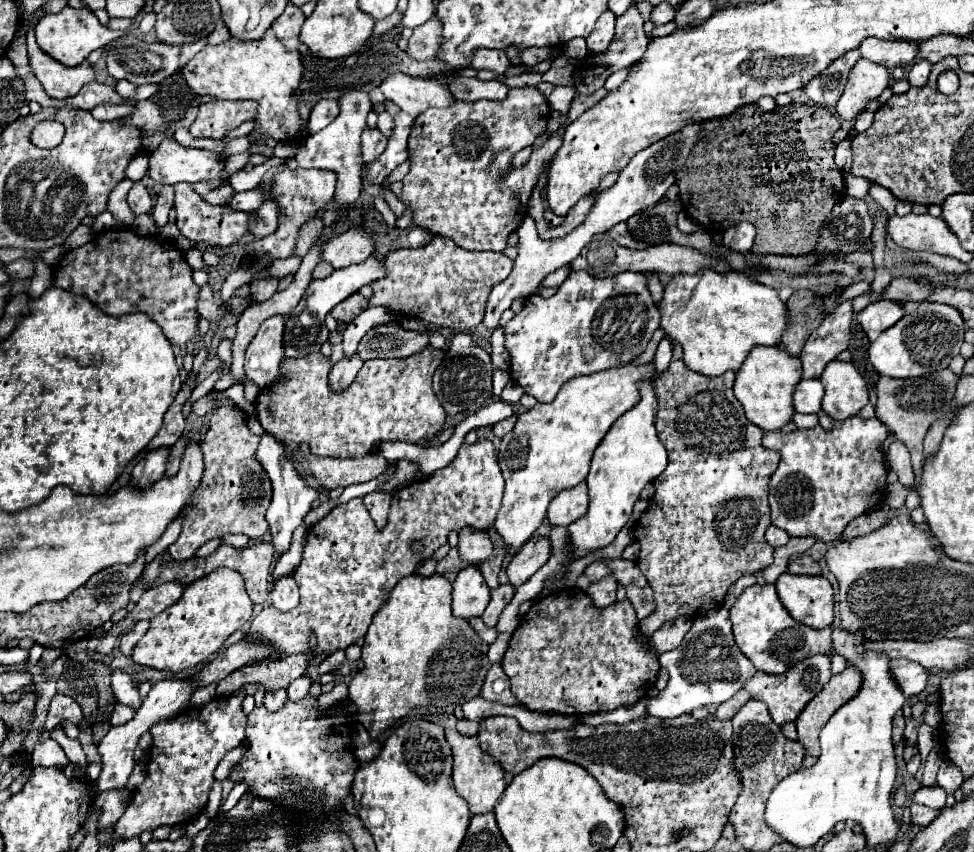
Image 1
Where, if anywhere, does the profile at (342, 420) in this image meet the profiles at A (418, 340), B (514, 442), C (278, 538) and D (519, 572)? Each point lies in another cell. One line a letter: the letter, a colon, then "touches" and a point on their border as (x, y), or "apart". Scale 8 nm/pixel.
A: touches (397, 358)
B: apart
C: touches (276, 439)
D: apart

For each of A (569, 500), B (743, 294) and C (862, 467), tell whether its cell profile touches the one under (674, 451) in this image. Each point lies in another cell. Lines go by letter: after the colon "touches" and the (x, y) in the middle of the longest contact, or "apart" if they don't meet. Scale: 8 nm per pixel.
A: apart
B: touches (698, 371)
C: touches (771, 476)

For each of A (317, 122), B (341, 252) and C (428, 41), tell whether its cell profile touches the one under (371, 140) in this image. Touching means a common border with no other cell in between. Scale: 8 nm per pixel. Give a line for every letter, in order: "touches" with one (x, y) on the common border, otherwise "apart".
A: apart
B: apart
C: apart

